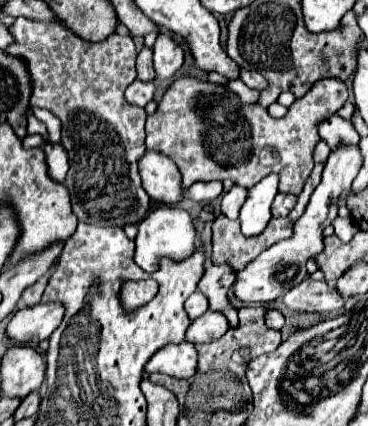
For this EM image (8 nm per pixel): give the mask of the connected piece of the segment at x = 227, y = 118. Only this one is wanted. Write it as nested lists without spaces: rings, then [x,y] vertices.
[[[185,74],[185,76],[177,76],[169,84],[161,102],[157,104],[155,114],[147,116],[145,146],[149,150],[163,152],[177,164],[181,172],[183,190],[187,190],[193,182],[199,182],[199,180],[209,182],[209,180],[225,180],[225,178],[231,178],[239,186],[251,188],[261,178],[275,172],[279,174],[279,192],[289,192],[297,196],[299,190],[303,190],[303,182],[309,178],[313,170],[313,148],[319,142],[317,126],[319,122],[333,116],[345,104],[345,100],[347,100],[345,82],[339,82],[337,78],[323,78],[315,82],[315,86],[303,98],[297,98],[291,104],[289,112],[277,120],[269,116],[267,108],[263,108],[261,104],[245,104],[239,100],[239,96],[231,94],[225,86],[203,82],[199,78]]]

